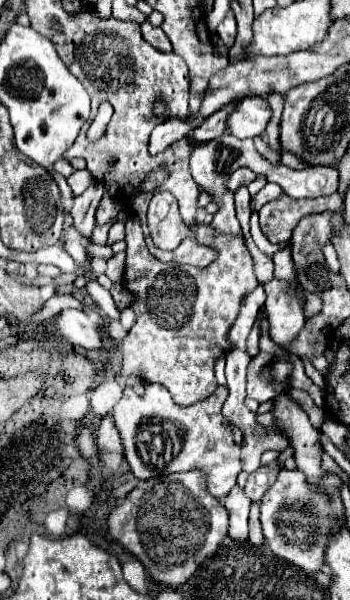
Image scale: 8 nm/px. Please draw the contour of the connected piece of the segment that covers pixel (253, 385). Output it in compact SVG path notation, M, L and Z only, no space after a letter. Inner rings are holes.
M260 351L258 355L252 357L252 361L248 365L246 393L248 393L248 397L256 399L258 403L266 403L274 397L274 387L270 387L270 383L266 383L266 379L258 379L258 371L262 371L262 363L266 363L266 359L270 359L270 353Z

